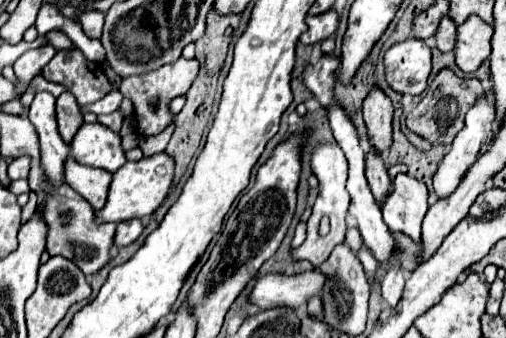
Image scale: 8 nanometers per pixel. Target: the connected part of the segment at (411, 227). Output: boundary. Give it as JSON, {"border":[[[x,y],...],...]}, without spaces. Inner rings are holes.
{"border":[[[397,174],[393,192],[381,206],[383,220],[391,232],[403,232],[421,242],[421,222],[427,212],[427,186],[407,174]]]}

